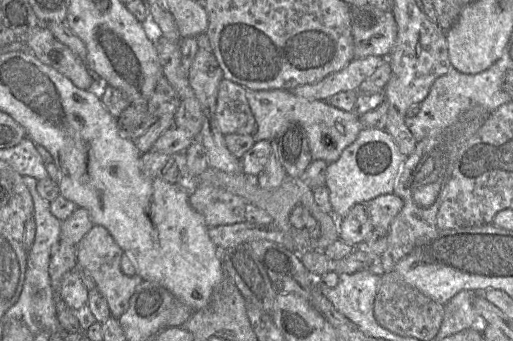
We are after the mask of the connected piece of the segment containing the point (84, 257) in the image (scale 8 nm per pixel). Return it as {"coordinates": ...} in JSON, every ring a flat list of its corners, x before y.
{"coordinates":[[93,225,76,245,77,263,93,277,96,288,107,300,111,315,117,319,127,311,131,296,143,281,138,274,128,276,122,272,120,262,123,254,109,231,100,225]]}

